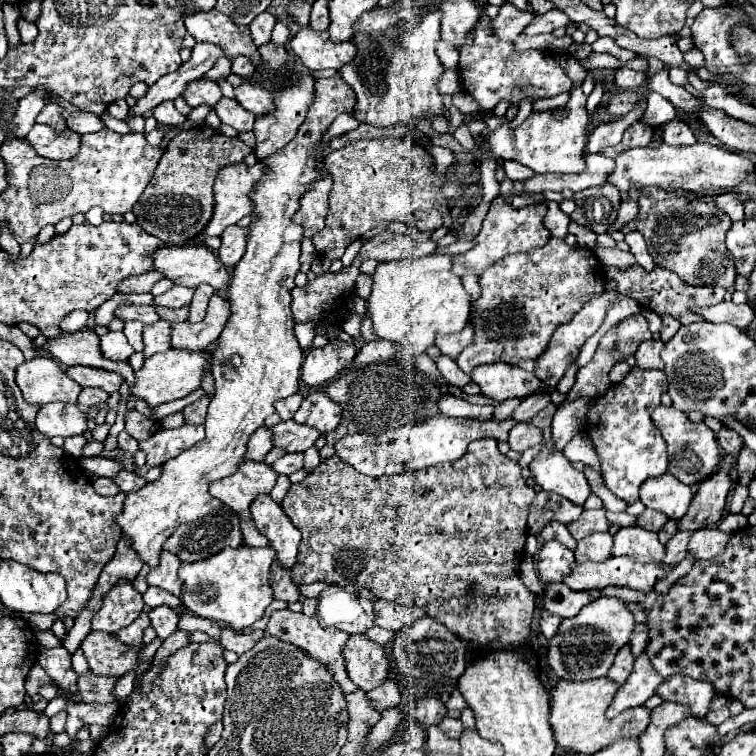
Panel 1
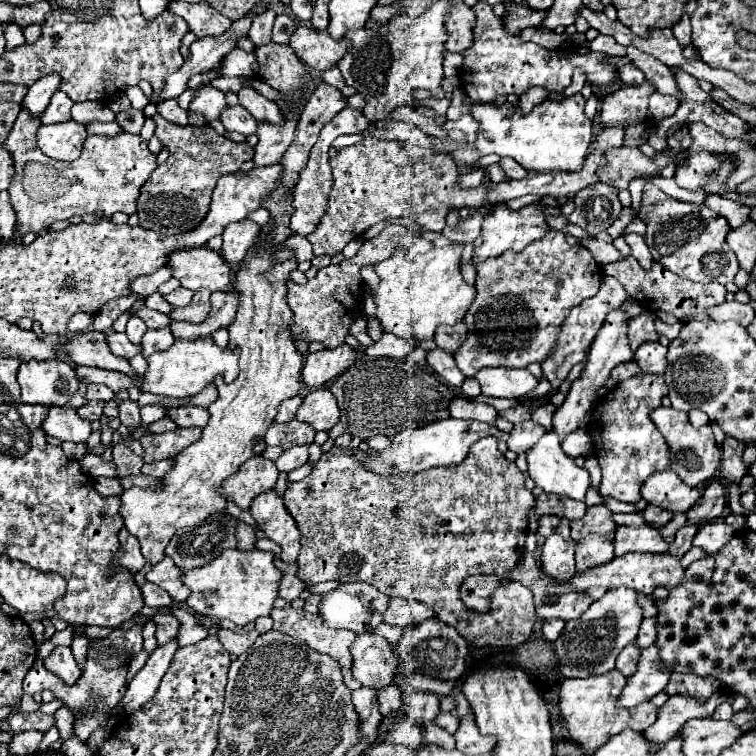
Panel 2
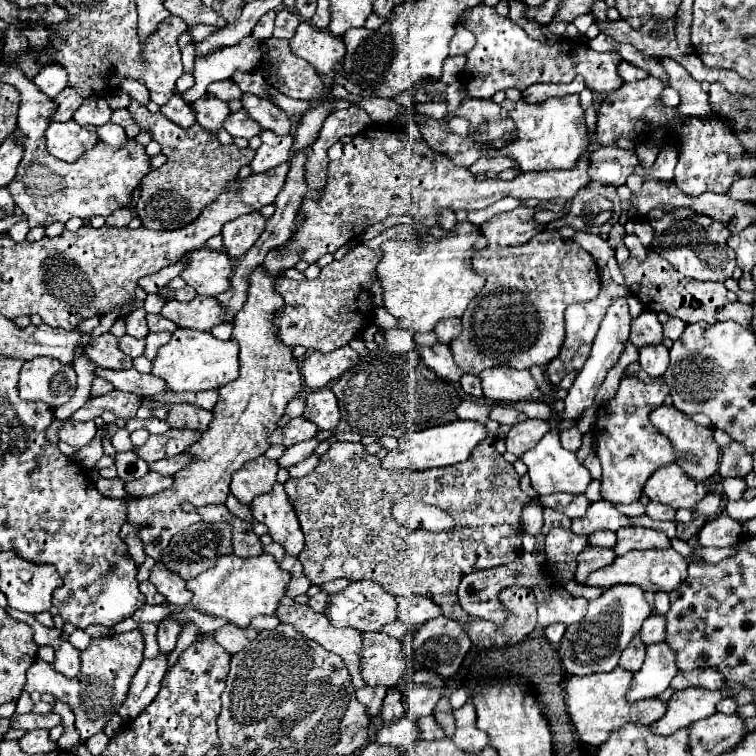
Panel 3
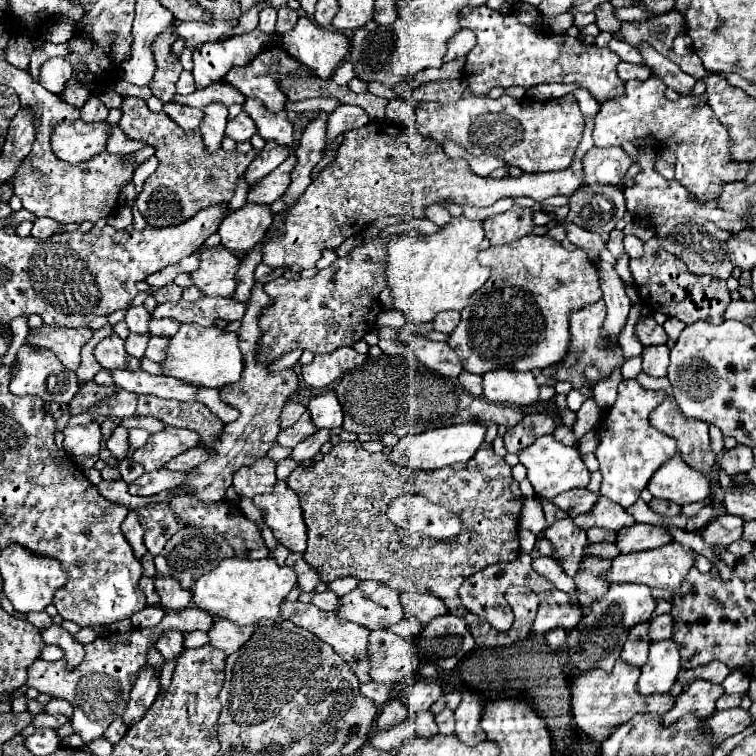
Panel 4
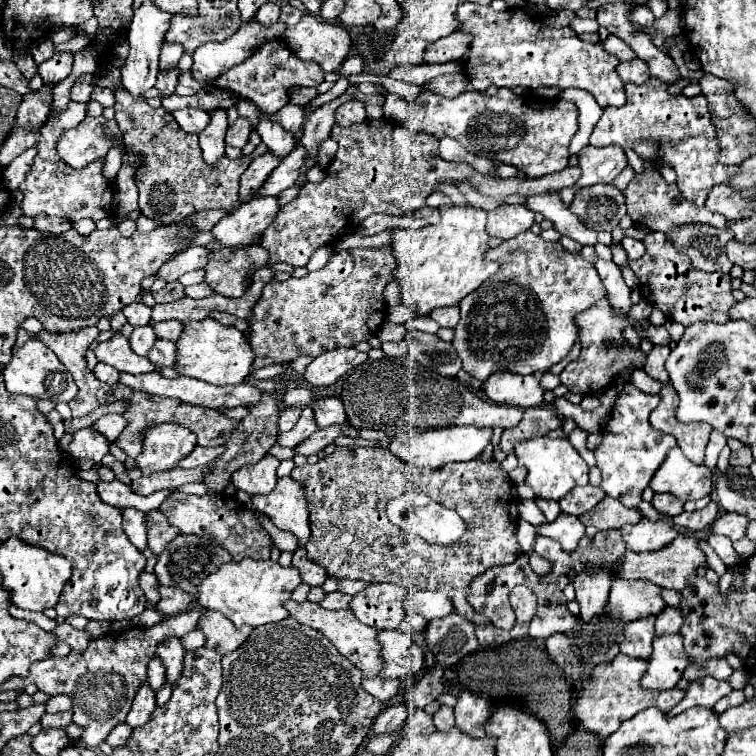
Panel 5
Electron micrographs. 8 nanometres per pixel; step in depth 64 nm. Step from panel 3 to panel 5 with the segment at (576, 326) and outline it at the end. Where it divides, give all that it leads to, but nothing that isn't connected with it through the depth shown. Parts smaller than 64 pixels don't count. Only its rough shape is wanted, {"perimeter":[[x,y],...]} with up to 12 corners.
{"perimeter":[[598,300],[576,318],[582,352],[560,382],[594,396],[646,354],[624,334],[628,316]]}

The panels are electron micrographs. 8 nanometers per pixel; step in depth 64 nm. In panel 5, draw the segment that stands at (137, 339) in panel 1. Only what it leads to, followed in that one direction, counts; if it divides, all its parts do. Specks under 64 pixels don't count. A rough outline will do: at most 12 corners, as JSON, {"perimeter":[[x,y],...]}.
{"perimeter":[[132,302],[122,312],[132,326],[146,326],[152,308]]}

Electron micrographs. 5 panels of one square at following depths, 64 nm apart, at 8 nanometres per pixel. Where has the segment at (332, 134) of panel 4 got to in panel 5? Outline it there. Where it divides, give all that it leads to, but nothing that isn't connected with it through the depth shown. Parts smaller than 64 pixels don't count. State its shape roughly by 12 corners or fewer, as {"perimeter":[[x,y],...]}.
{"perimeter":[[350,100],[336,110],[336,122],[350,126],[366,120],[362,100]]}

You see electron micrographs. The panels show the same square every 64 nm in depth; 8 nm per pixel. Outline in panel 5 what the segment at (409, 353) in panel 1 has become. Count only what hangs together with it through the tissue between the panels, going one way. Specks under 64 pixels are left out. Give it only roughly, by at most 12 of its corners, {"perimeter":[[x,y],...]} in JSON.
{"perimeter":[[486,210],[392,228],[400,302],[458,304],[500,268]]}

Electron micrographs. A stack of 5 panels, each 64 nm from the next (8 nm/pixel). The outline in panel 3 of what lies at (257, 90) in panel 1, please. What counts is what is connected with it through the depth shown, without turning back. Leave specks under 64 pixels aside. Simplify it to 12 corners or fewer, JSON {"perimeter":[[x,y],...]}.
{"perimeter":[[242,96],[244,110],[278,136],[292,130],[290,118],[270,100]]}

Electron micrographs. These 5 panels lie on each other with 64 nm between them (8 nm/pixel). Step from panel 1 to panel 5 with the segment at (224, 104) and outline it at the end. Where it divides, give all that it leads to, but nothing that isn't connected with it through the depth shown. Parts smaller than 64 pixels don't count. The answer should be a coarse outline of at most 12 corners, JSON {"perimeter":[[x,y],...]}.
{"perimeter":[[238,118],[226,132],[226,144],[242,148],[248,144],[250,122]]}

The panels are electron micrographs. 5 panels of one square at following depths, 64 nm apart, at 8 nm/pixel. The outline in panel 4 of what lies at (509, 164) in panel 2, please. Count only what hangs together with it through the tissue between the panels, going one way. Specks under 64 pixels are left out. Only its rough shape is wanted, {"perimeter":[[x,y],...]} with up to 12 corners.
{"perimeter":[[470,156],[474,174],[488,176],[492,170],[506,166],[496,156]]}

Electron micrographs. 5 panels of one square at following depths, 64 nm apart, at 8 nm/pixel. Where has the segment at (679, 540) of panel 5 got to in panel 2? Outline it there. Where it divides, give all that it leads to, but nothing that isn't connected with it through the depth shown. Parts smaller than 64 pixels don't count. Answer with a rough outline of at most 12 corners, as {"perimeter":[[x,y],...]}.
{"perimeter":[[628,552],[576,574],[576,590],[628,586],[652,594],[684,580],[680,558]]}

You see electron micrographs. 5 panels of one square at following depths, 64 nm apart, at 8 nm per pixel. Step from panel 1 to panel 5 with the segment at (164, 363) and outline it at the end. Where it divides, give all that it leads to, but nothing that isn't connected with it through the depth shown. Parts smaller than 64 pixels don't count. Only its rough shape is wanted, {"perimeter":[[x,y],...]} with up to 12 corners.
{"perimeter":[[214,318],[184,324],[182,376],[236,386],[256,358],[244,332]]}

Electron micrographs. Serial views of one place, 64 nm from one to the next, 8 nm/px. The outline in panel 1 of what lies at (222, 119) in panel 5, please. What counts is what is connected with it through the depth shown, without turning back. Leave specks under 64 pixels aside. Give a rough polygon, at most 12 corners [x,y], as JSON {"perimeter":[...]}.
{"perimeter":[[194,80],[184,90],[188,106],[214,110],[222,90],[212,80]]}

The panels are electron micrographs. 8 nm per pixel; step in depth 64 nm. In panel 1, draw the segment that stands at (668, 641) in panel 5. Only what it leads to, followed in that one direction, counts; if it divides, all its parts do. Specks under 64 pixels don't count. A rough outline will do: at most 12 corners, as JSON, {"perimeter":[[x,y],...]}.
{"perimeter":[[644,652],[606,716],[642,706],[664,678]]}

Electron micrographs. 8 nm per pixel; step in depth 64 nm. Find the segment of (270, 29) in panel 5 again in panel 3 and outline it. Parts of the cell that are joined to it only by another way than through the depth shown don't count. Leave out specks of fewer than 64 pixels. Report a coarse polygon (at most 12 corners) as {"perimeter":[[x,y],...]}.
{"perimeter":[[250,34],[234,46],[196,56],[192,104],[212,82],[260,66],[262,42]]}

